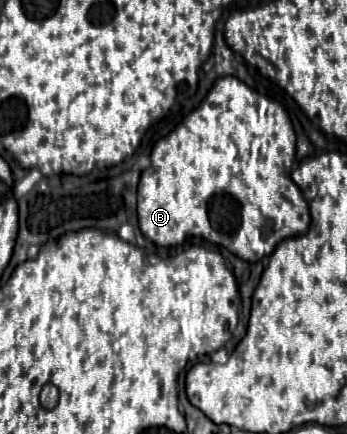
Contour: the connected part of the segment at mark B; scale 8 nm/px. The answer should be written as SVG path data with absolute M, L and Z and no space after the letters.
M234 76L218 78L202 104L152 148L150 168L142 172L137 189L142 234L158 246L178 246L190 236L200 236L248 262L262 260L278 242L304 234L310 226L308 202L290 178L294 146L292 122L278 100L254 92Z

